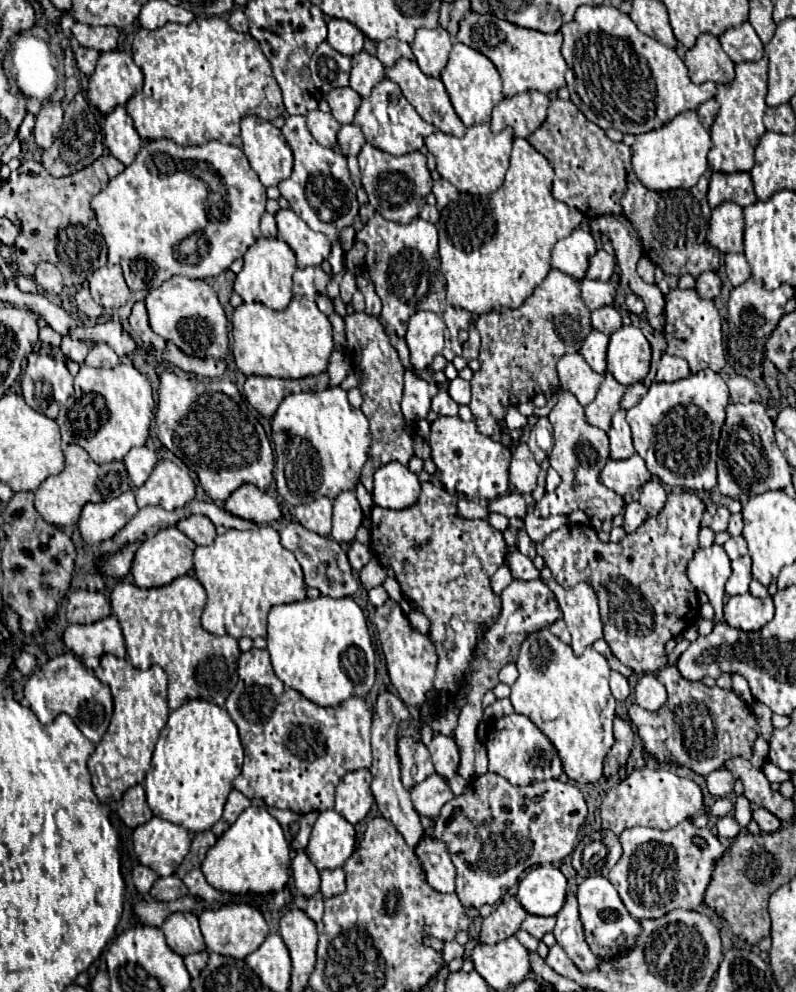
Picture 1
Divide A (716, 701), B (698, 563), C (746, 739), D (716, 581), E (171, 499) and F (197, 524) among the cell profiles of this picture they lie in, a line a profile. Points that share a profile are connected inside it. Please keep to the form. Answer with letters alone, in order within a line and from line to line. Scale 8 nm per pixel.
A C
B D
E
F

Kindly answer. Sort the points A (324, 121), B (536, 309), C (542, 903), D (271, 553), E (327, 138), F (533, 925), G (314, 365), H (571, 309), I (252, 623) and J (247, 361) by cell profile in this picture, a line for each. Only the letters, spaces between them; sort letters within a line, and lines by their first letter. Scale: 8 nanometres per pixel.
A E
B H
C
D I
F
G J

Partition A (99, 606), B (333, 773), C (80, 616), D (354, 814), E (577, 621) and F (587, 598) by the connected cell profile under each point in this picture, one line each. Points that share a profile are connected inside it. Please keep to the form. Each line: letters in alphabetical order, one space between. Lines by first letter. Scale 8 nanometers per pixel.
A C
B
D
E F

